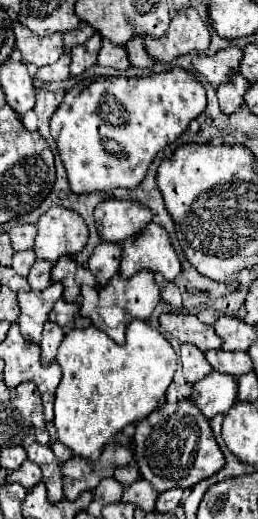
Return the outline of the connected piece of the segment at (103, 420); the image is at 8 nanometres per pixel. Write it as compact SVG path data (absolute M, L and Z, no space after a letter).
M144 320L128 324L124 346L118 346L94 326L70 330L56 354L56 362L62 368L62 382L54 400L54 426L60 442L76 456L98 460L114 434L126 424L144 420L144 416L158 408L174 378L176 358L170 342Z

